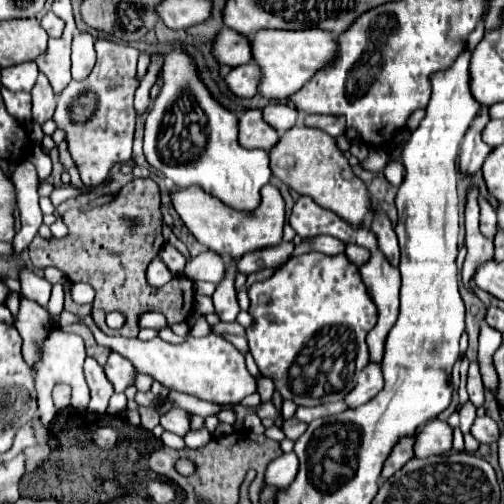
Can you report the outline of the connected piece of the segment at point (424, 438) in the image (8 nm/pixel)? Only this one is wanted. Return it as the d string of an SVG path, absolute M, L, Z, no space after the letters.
M429 421L417 433L417 445L413 447L413 455L417 459L425 459L431 455L443 455L451 451L453 431L445 421Z

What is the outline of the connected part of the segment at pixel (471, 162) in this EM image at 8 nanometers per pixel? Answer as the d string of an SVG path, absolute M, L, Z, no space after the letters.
M481 107L481 111L477 113L477 117L473 119L471 127L465 133L465 139L461 143L461 153L459 153L459 173L465 177L473 177L481 169L485 157L491 151L491 147L481 141L481 129L485 129L489 121L491 121L489 109Z

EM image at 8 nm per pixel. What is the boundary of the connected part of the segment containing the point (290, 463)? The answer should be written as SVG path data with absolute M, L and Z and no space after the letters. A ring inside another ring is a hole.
M283 453L281 457L273 459L265 471L265 483L278 488L285 488L297 475L297 455Z

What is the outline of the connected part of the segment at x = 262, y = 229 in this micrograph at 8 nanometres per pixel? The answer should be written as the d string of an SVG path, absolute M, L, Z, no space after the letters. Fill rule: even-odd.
M265 185L261 189L261 205L257 207L257 211L251 211L251 213L235 211L235 209L223 205L217 197L201 191L199 187L173 191L171 199L173 199L175 211L179 213L181 221L191 231L191 235L201 245L205 245L209 251L215 251L219 255L227 255L233 261L241 259L245 253L275 247L283 239L285 203L283 203L279 189L273 185Z

